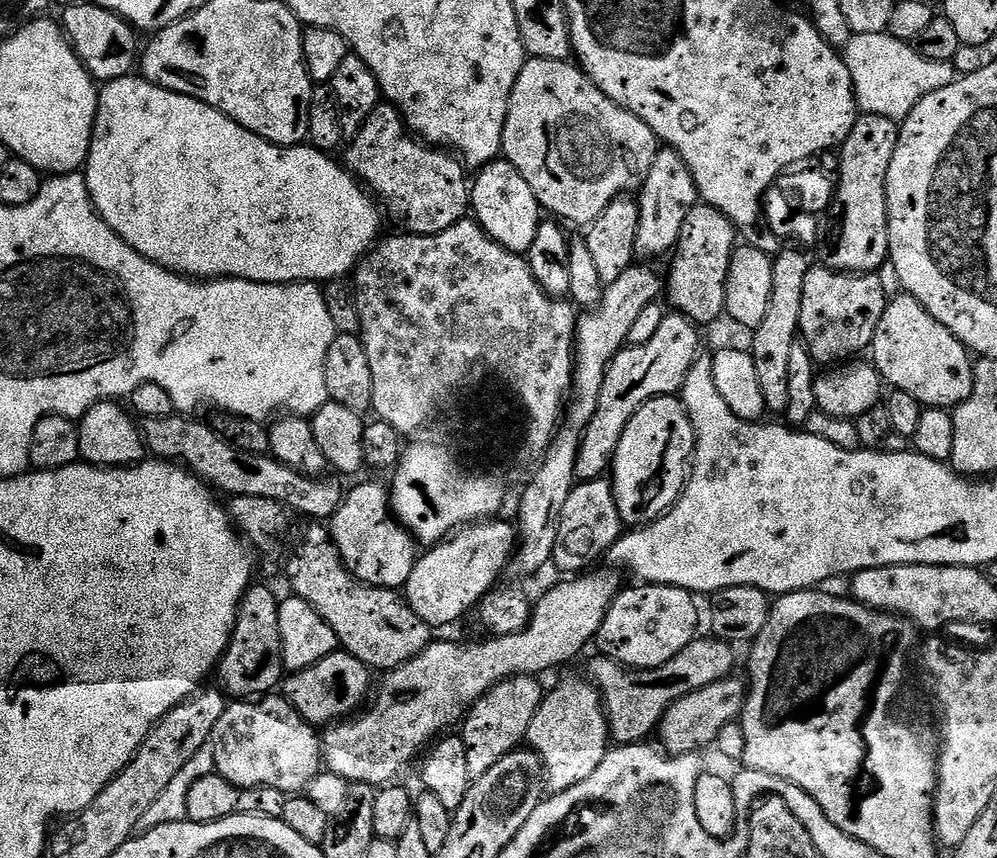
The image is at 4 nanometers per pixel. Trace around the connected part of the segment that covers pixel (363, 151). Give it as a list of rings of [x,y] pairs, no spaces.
[[[380,103],[347,147],[348,153],[342,160],[348,171],[379,201],[389,217],[392,215],[398,223],[408,227],[405,229],[411,235],[433,236],[442,230],[450,230],[450,226],[469,215],[470,176],[467,176],[465,165],[451,151],[429,146],[413,136],[393,104]]]

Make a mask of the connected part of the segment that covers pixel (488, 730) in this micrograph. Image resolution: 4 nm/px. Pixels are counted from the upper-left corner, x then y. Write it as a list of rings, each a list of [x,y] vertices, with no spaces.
[[[518,676],[496,684],[480,701],[468,709],[462,721],[462,735],[466,742],[466,759],[470,778],[482,778],[488,770],[493,769],[506,754],[517,751],[525,743],[530,722],[543,702],[546,688],[539,679],[531,676]]]

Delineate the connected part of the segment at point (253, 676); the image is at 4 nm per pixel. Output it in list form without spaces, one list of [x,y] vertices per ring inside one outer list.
[[[249,587],[240,601],[236,628],[214,672],[215,679],[220,679],[218,684],[225,697],[236,702],[251,702],[275,693],[286,676],[282,662],[282,638],[278,630],[280,600],[270,589],[256,587]]]

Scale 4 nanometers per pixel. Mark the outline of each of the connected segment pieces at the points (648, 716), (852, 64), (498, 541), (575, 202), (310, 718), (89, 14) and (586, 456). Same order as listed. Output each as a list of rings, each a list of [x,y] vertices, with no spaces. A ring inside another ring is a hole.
[[[697,638],[692,641],[686,650],[682,650],[670,662],[666,662],[660,668],[649,668],[647,670],[629,670],[624,665],[608,659],[607,656],[597,655],[596,660],[588,664],[587,675],[591,683],[595,684],[600,690],[600,699],[604,710],[608,714],[608,731],[611,739],[617,745],[639,744],[647,741],[648,735],[655,733],[660,727],[660,721],[664,719],[664,713],[676,703],[677,700],[686,698],[691,692],[702,690],[719,680],[727,680],[733,675],[732,667],[736,664],[736,656],[733,645],[726,644],[722,640],[715,638]]]
[[[885,32],[853,33],[842,46],[841,56],[850,71],[857,109],[865,115],[890,118],[899,124],[913,112],[926,94],[945,89],[958,76],[951,61],[930,62],[929,59],[922,58],[911,43]]]
[[[489,518],[483,522],[477,522],[471,526],[464,526],[447,540],[429,547],[428,552],[419,557],[410,570],[410,578],[404,583],[402,595],[408,604],[418,614],[422,624],[427,624],[432,630],[444,628],[447,624],[456,624],[468,611],[475,609],[484,599],[487,592],[501,583],[500,575],[509,571],[518,547],[518,528],[515,523],[507,524],[501,518]]]
[[[525,59],[522,74],[518,74],[518,82],[514,82],[514,90],[510,94],[502,134],[502,156],[522,174],[522,178],[526,178],[545,213],[569,225],[591,226],[606,206],[639,189],[646,174],[650,174],[657,151],[658,141],[650,126],[602,94],[600,87],[584,73],[583,68],[568,60]]]
[[[338,650],[330,654],[330,658],[322,658],[322,662],[306,670],[291,673],[283,681],[282,695],[306,723],[313,726],[321,726],[320,724],[331,726],[351,717],[357,710],[365,707],[369,699],[368,687],[372,684],[372,676],[370,669],[362,662],[358,662],[358,658],[354,658],[348,652]]]
[[[91,2],[72,4],[64,12],[62,19],[64,35],[78,58],[84,64],[84,69],[92,75],[97,82],[117,80],[123,76],[133,75],[138,64],[138,48],[136,52],[137,29],[133,28],[127,20],[117,12],[106,10],[102,6],[94,6]]]
[[[668,314],[650,342],[625,346],[609,362],[602,394],[598,394],[598,410],[594,410],[594,418],[590,418],[580,438],[576,455],[577,481],[607,477],[630,418],[634,418],[646,402],[679,393],[686,376],[702,355],[700,332],[701,329],[685,316]]]

